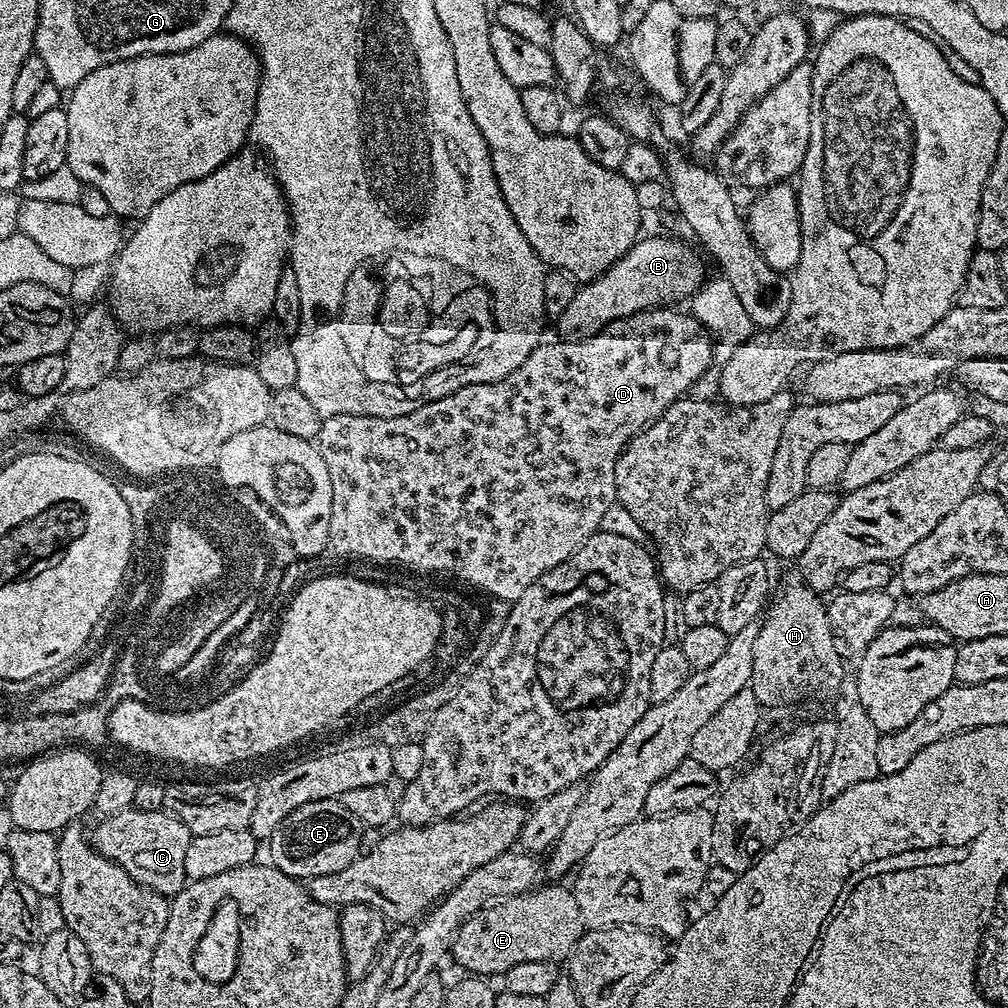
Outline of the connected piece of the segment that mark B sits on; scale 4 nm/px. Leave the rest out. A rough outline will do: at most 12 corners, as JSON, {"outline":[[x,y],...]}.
{"outline":[[664,236],[637,239],[555,317],[561,340],[687,301],[700,260]]}

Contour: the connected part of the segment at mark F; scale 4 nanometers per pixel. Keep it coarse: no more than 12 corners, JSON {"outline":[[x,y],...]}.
{"outline":[[339,799],[306,802],[266,841],[271,867],[301,882],[361,855]]}

